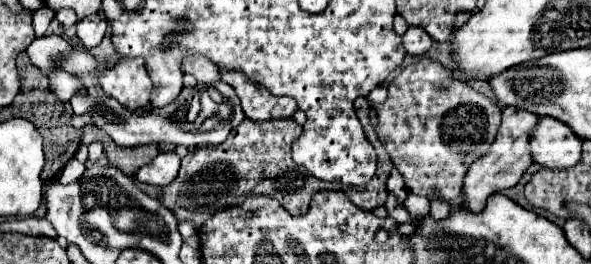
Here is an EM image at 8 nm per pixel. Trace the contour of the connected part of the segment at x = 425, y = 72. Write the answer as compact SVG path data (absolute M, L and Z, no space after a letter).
M420 58L406 66L388 84L388 98L382 104L376 104L374 110L378 116L376 134L380 142L384 142L392 164L404 176L406 188L418 196L440 198L446 202L456 200L458 194L462 194L462 178L466 170L492 146L502 118L502 110L494 100L482 96L466 82L450 82L450 70L428 58Z

